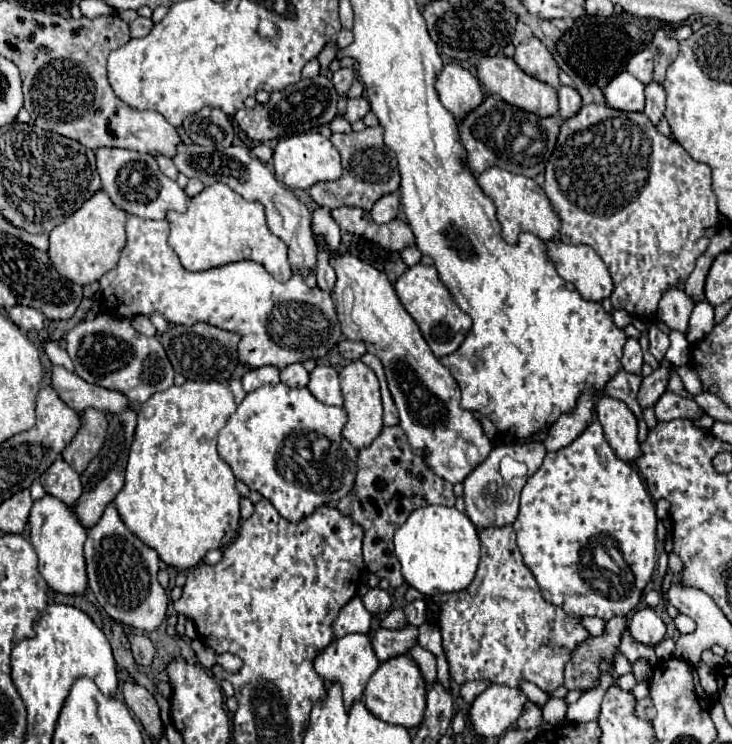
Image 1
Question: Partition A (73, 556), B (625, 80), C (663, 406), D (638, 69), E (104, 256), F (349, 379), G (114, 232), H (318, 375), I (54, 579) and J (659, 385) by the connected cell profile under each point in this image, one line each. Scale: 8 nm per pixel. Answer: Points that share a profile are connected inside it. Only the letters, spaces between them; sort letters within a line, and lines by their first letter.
A I
B
C
D
E G
F
H
J

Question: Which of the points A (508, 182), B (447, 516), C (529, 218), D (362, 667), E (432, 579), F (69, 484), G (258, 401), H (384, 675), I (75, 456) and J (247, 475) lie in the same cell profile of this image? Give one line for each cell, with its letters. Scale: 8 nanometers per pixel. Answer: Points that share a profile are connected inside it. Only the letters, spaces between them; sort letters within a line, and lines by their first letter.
A C
B E
D
F
G J
H
I

